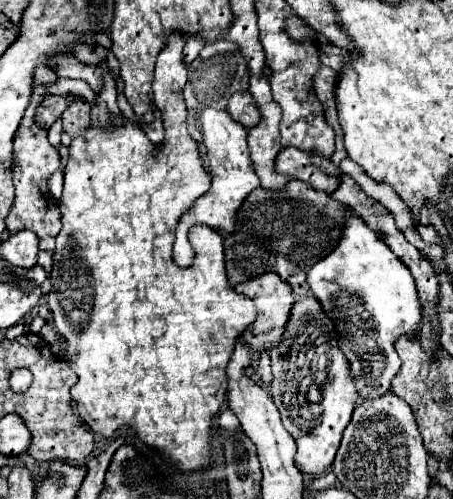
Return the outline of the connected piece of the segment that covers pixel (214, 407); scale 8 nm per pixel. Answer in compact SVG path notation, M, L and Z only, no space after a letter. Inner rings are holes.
M173 33L167 41L167 47L159 53L157 57L157 67L155 67L155 81L153 81L153 95L155 95L155 105L163 113L163 127L165 127L165 143L161 147L153 147L153 143L143 135L143 131L133 125L131 121L125 119L123 127L115 127L111 131L101 131L101 129L87 129L83 131L77 139L73 139L71 149L69 149L69 161L65 167L65 187L63 195L59 199L59 209L61 209L61 221L63 229L57 237L57 249L53 255L53 269L51 269L51 291L47 295L47 307L53 313L53 325L57 333L67 341L67 351L65 351L65 361L71 365L71 369L77 375L77 383L71 387L71 399L77 405L79 417L99 435L105 439L113 439L119 427L131 427L135 435L151 449L167 455L173 465L179 467L183 473L193 473L193 471L203 471L209 469L215 461L211 455L211 429L213 429L213 417L221 411L221 407L227 401L227 375L225 367L231 359L231 353L235 349L237 339L243 335L247 327L255 323L257 309L255 303L249 297L243 297L235 293L235 289L229 285L227 275L225 275L225 259L223 259L223 237L211 229L191 229L191 245L195 245L197 257L195 265L191 269L179 269L171 261L173 253L173 241L175 241L175 229L183 213L201 197L209 191L211 185L211 175L205 171L205 165L199 155L199 145L197 141L189 135L187 131L187 109L185 109L185 99L183 99L183 87L187 83L187 65L183 65L183 45L185 37L179 33ZM153 149L157 149L157 157L153 157Z

